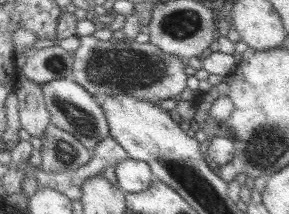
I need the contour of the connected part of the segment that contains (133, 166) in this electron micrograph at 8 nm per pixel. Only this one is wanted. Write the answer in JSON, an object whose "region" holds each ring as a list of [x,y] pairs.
{"region":[[[124,159],[115,165],[116,183],[126,193],[138,193],[148,189],[153,180],[151,167],[144,161]]]}

